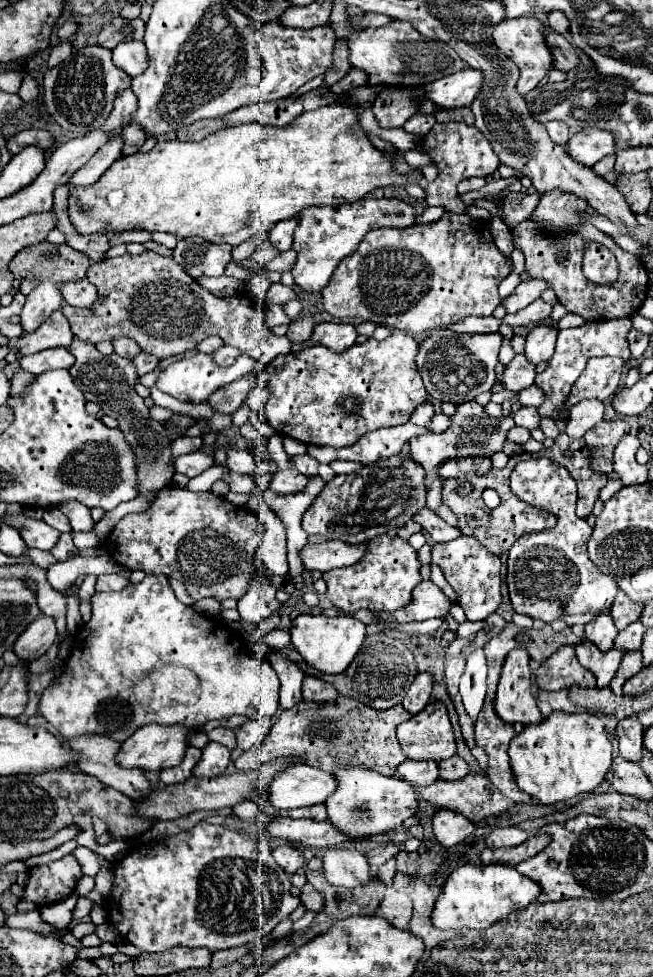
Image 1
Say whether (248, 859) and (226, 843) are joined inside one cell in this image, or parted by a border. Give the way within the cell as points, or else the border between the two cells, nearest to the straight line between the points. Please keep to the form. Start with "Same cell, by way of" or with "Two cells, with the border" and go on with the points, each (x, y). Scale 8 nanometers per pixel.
Same cell, by way of (237, 848), (226, 844)

